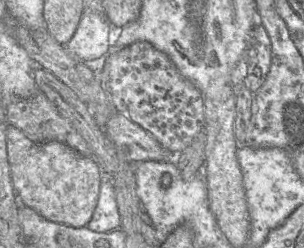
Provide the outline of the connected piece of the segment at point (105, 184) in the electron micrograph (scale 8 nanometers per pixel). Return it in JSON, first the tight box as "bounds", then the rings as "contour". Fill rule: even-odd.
{"bounds":[86,171,120,232],"contour":[[[102,171],[98,201],[86,227],[95,232],[109,232],[120,227],[114,187],[111,178]]]}

